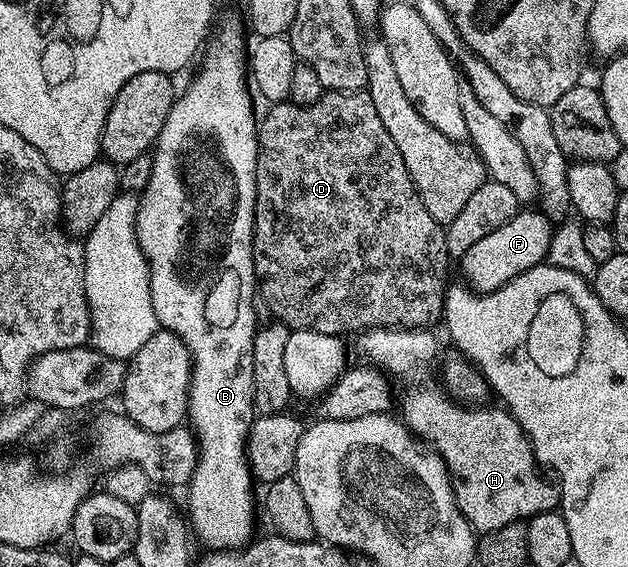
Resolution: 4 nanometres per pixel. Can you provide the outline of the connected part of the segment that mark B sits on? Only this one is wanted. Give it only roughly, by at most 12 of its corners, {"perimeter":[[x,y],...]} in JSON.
{"perimeter":[[219,28],[137,206],[193,359],[188,523],[255,536],[259,116]]}

